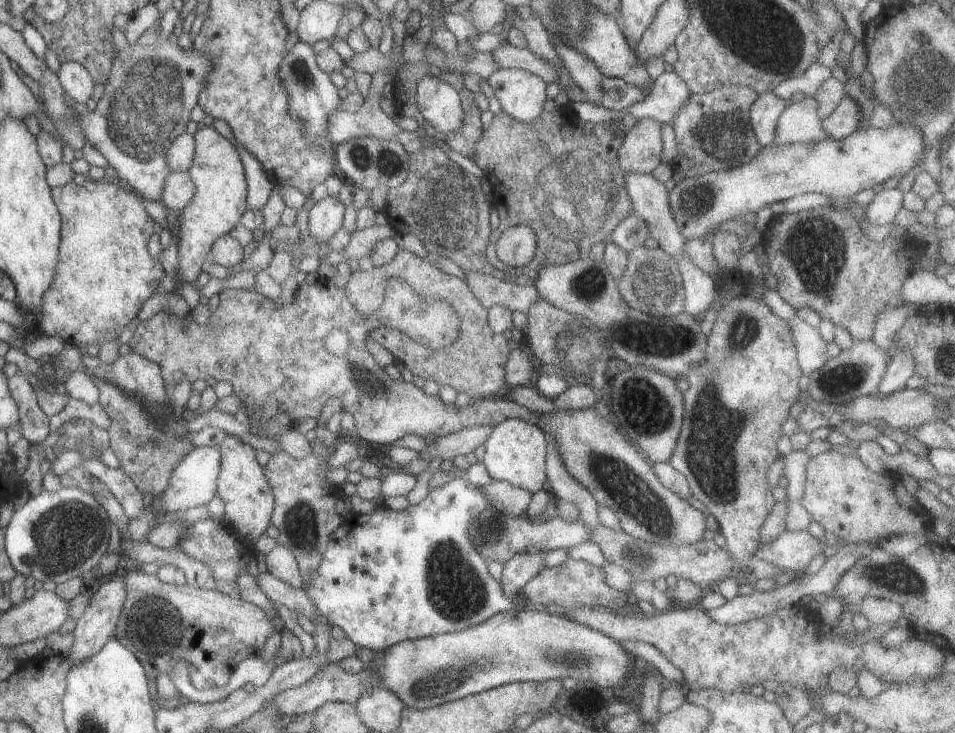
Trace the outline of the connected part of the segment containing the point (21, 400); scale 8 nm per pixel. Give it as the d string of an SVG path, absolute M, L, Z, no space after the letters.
M17 370L14 376L7 379L7 388L18 412L16 427L21 436L30 443L40 443L49 431L49 417L39 408L35 392L26 377Z

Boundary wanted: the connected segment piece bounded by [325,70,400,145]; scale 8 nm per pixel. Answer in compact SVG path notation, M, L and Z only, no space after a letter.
M374 72L371 75L371 82L368 88L367 96L365 96L363 104L359 106L357 112L345 112L339 108L331 110L331 114L327 116L327 128L325 128L325 135L330 139L333 145L341 144L350 138L371 137L381 140L388 140L395 142L400 128L380 110L379 101L383 98L382 88L385 83L390 83L394 77L393 72Z

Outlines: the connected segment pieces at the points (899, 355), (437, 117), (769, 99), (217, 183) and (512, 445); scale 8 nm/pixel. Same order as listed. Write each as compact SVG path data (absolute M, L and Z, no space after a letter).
M894 350L887 367L876 387L876 395L885 397L905 388L907 379L912 376L914 363L908 351Z
M432 75L423 76L415 85L419 114L436 132L448 133L461 122L460 96L449 83Z
M764 91L756 94L756 98L748 111L748 120L758 147L767 147L772 144L778 115L786 108L786 104L785 99L779 98L777 91Z
M211 125L198 128L192 136L195 152L186 172L193 182L195 194L177 215L177 272L173 278L178 283L195 282L213 242L238 224L247 210L245 174L235 152L236 146L215 132Z
M506 418L492 427L483 444L485 452L479 462L483 464L490 478L505 481L529 494L546 487L545 455L547 450L546 434L529 422Z

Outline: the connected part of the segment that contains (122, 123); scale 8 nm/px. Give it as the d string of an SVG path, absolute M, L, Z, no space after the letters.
M112 41L112 50L115 50L113 66L104 82L102 97L93 110L83 115L75 112L73 118L77 118L83 140L107 160L108 166L115 170L117 179L124 180L142 199L158 201L170 171L164 152L167 152L171 141L184 131L186 122L189 121L189 112L197 104L199 90L205 84L205 76L210 74L211 63L197 50L193 50L193 47L181 50L179 45L168 42L145 46L135 42L117 48Z

